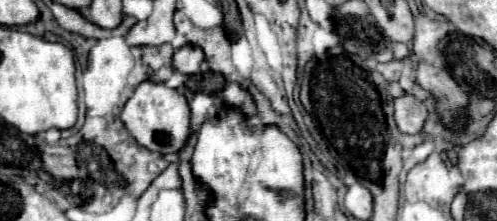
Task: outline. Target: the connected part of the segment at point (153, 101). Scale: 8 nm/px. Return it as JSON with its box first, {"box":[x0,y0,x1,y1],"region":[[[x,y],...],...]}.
{"box":[121,81,191,155],"region":[[[143,81],[135,89],[133,97],[125,103],[121,113],[121,121],[127,127],[129,135],[133,135],[141,147],[147,147],[149,151],[161,155],[179,153],[179,149],[187,143],[189,119],[191,119],[191,111],[185,95],[179,93],[177,89],[165,87],[163,83],[151,83],[151,81]]]}

